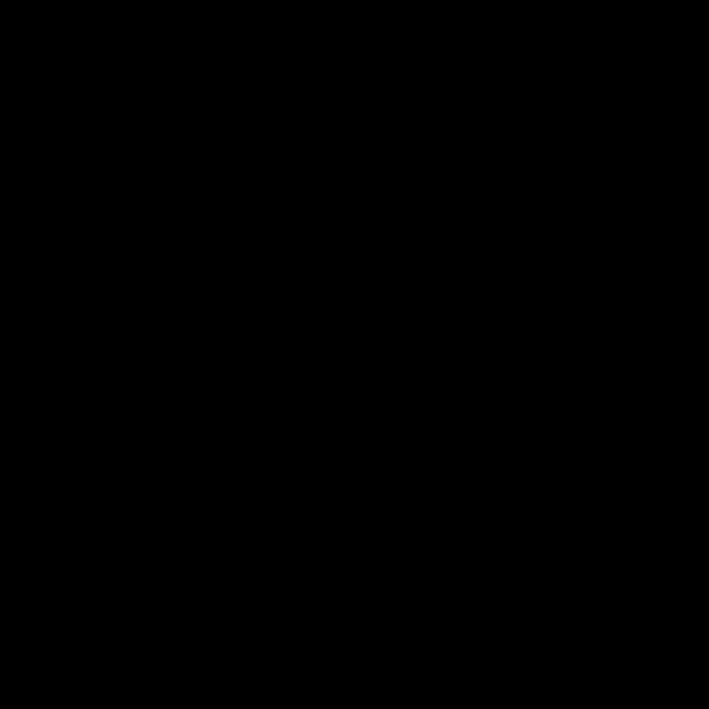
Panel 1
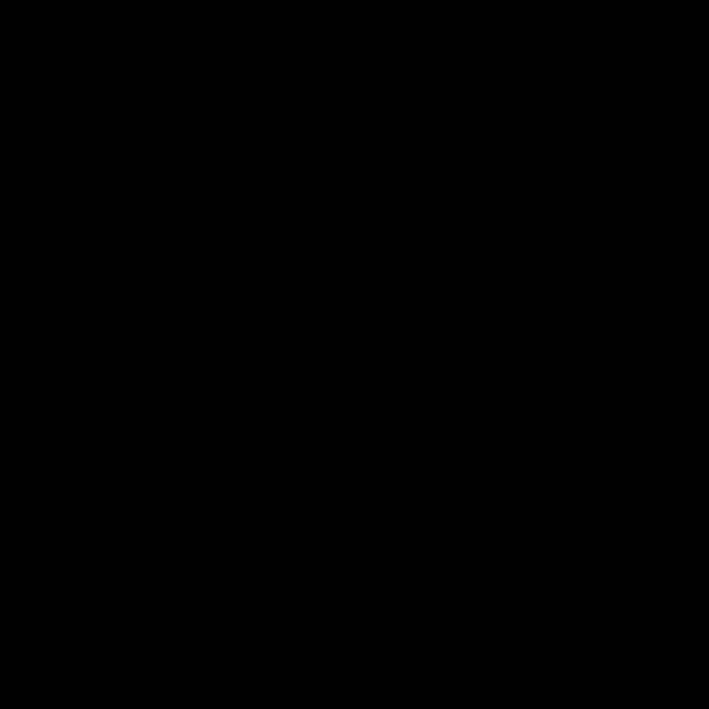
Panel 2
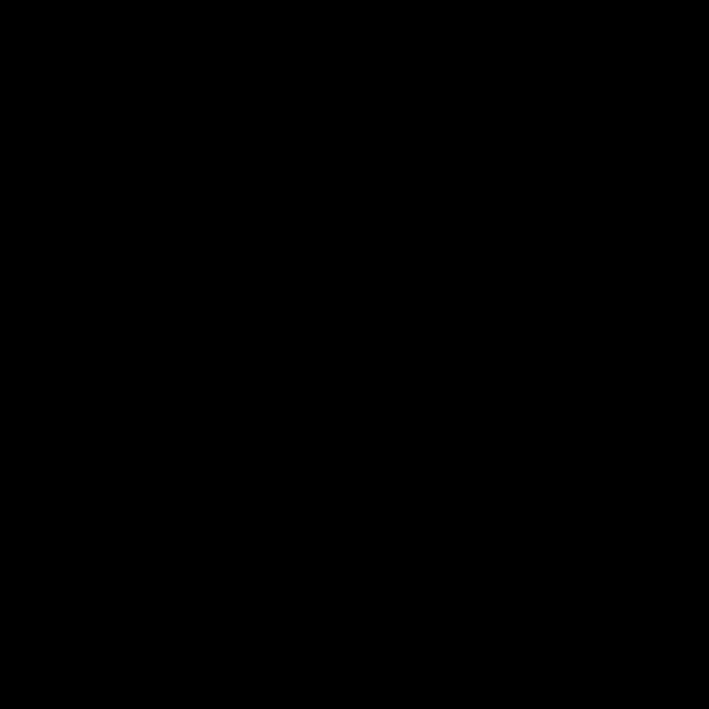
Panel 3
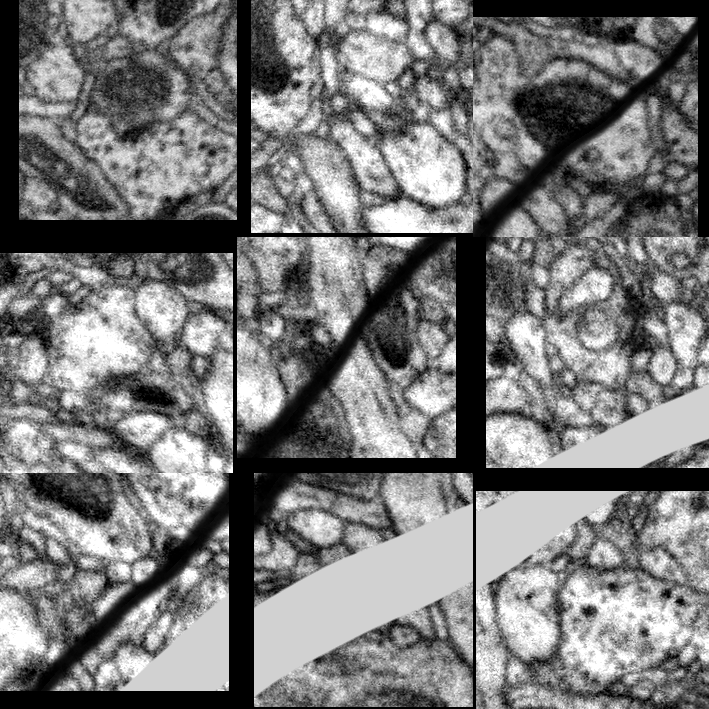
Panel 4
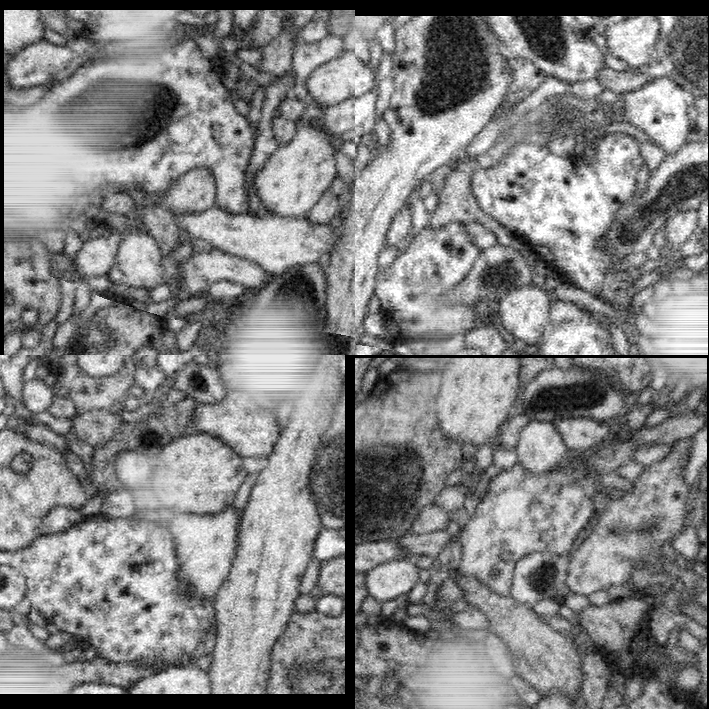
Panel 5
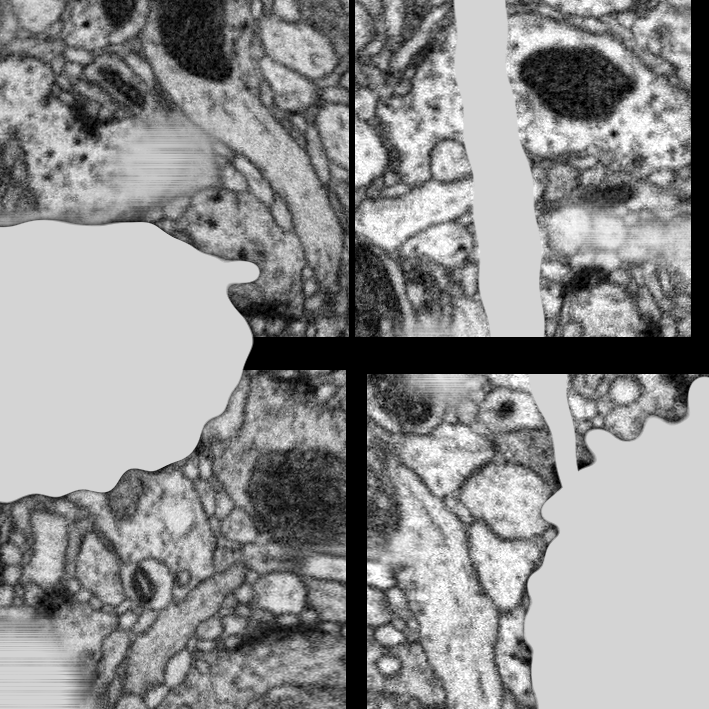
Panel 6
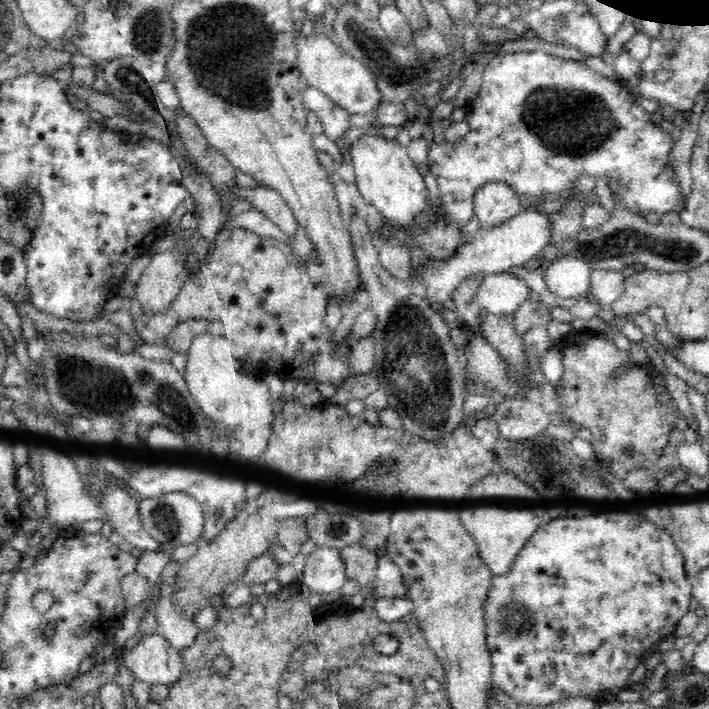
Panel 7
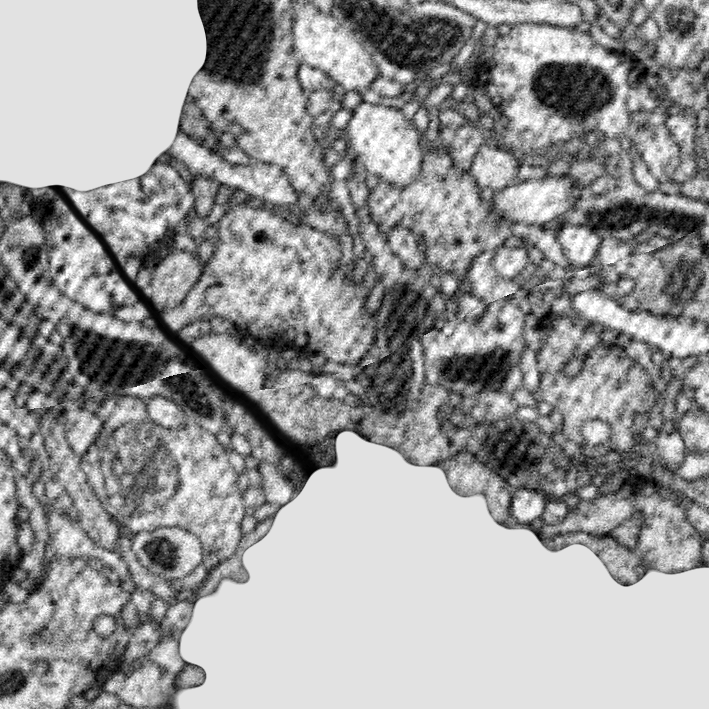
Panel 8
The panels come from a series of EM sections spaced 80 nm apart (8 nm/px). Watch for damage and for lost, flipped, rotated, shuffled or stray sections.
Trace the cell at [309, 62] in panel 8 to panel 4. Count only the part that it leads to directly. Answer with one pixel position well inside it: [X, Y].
[382, 61]

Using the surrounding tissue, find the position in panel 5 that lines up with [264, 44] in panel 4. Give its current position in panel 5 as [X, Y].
[440, 70]

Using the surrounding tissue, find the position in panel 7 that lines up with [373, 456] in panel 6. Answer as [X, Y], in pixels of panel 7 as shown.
[393, 474]

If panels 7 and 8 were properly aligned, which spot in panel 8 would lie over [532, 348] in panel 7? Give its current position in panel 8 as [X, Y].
[504, 328]

